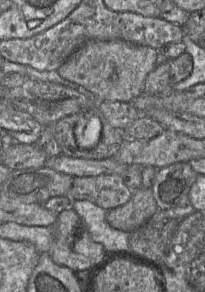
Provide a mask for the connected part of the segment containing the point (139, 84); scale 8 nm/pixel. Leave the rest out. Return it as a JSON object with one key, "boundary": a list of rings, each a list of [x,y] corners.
{"boundary":[[[90,40],[58,69],[59,75],[90,92],[100,102],[131,102],[144,93],[145,80],[157,66],[158,50],[124,40]]]}

